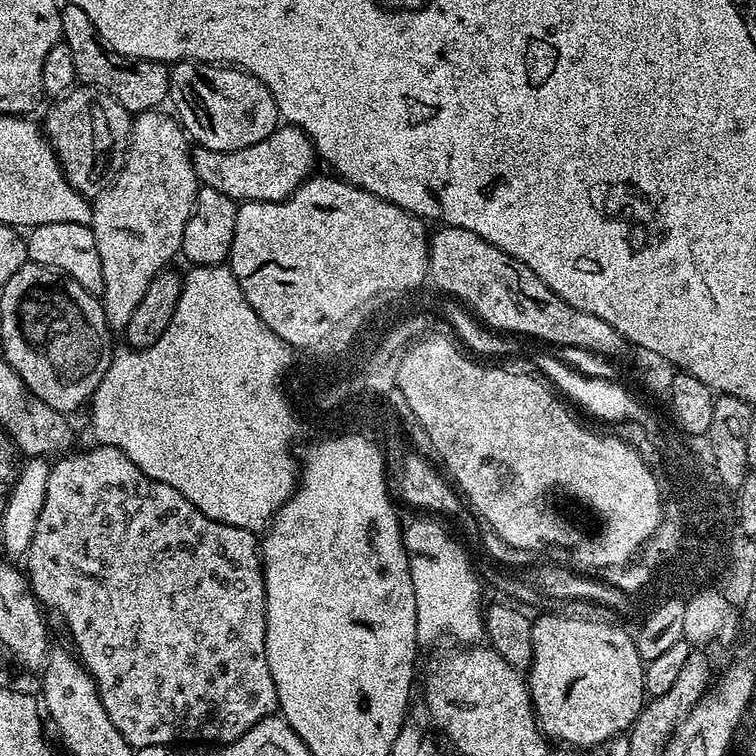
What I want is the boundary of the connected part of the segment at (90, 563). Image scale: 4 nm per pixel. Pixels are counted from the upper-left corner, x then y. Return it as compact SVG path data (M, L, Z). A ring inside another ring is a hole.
M105 444L91 447L85 452L61 455L52 464L50 482L46 482L46 502L42 502L42 514L38 514L38 526L26 555L26 575L32 592L42 609L52 611L64 623L75 655L96 682L106 714L110 714L110 720L133 750L159 744L176 746L181 742L203 742L208 746L232 744L250 726L273 715L278 708L278 694L266 658L266 590L257 533L206 518L174 486L142 474L122 450Z

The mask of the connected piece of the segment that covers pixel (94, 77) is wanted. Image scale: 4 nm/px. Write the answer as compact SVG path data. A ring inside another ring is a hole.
M70 2L65 3L60 9L62 30L60 35L63 43L70 46L70 54L74 57L74 70L77 77L85 85L100 89L107 96L113 96L129 114L150 112L161 107L160 104L169 99L168 74L169 65L160 64L156 60L127 60L109 50L104 41L94 30L94 22L86 18L83 10L78 10Z

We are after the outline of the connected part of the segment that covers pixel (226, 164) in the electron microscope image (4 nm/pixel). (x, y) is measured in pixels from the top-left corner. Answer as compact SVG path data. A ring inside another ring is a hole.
M278 126L270 138L262 138L262 142L254 142L254 146L242 150L219 152L199 146L192 148L192 165L197 181L203 187L218 190L218 194L226 194L237 202L284 200L313 175L315 164L318 164L318 153L312 139L302 129L291 126Z

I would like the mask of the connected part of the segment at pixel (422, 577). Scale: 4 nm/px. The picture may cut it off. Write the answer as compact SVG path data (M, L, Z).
M439 519L416 520L403 529L408 555L410 582L414 582L416 603L416 643L432 644L443 636L453 636L464 646L476 646L485 639L485 605L480 605L481 577L472 569L464 548L439 524Z

